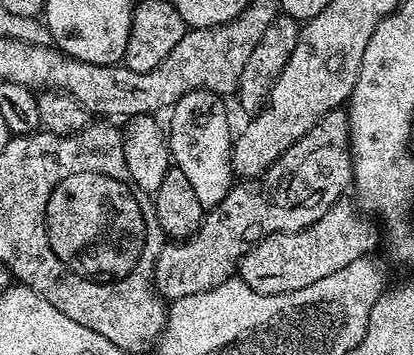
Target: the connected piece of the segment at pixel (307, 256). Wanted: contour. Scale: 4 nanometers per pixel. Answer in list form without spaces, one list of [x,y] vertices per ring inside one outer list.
[[[330,207],[308,228],[298,233],[273,233],[254,245],[239,261],[238,275],[257,293],[280,294],[311,286],[319,279],[335,274],[334,208]]]

